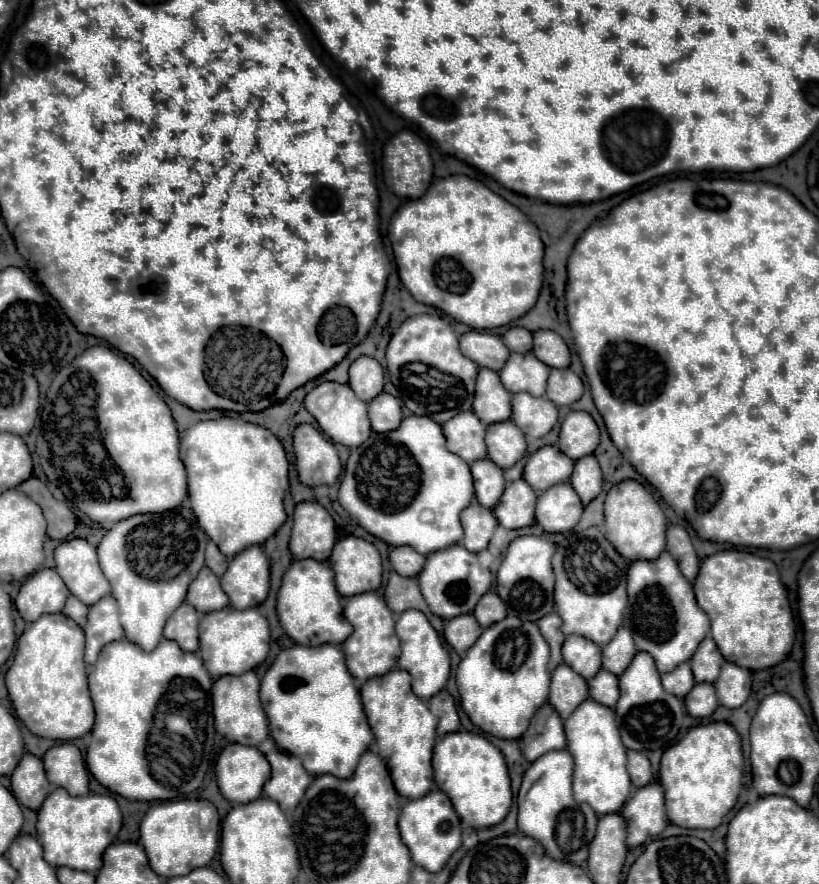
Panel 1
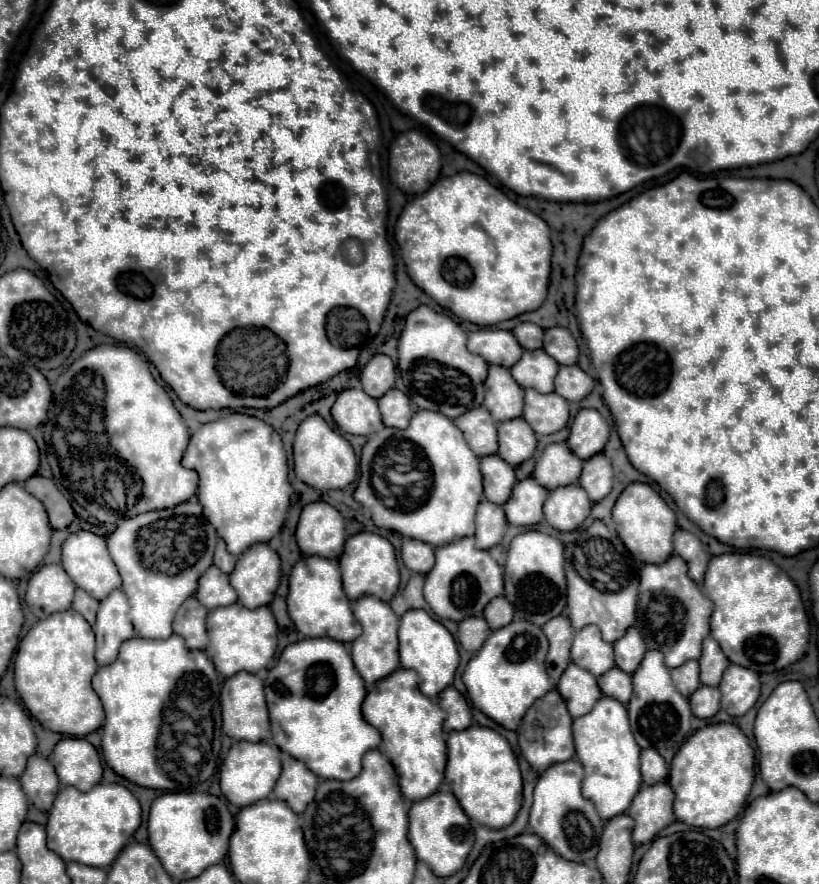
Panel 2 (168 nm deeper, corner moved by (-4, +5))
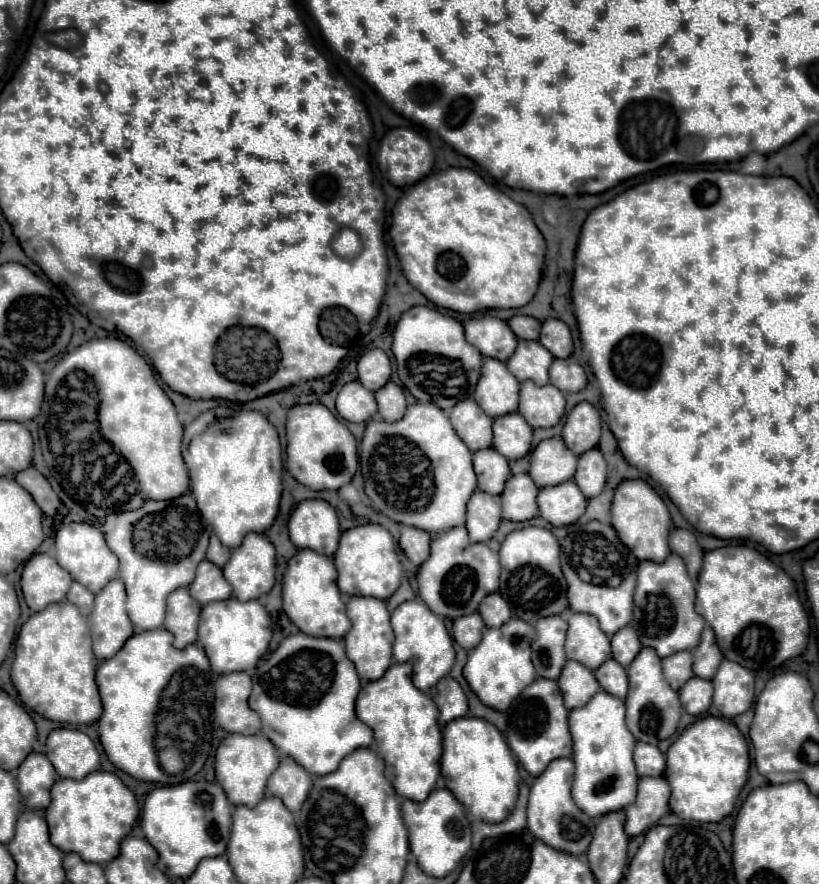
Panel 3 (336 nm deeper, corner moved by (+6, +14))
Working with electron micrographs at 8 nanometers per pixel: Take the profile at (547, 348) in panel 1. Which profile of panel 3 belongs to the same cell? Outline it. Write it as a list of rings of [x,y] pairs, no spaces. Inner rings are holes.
[[[548,318],[542,324],[540,344],[546,346],[556,358],[568,358],[572,354],[572,336],[570,328],[556,318]]]

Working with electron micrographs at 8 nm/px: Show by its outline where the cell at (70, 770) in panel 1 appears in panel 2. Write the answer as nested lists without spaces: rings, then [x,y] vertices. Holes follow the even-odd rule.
[[[66,737],[56,743],[50,761],[62,785],[72,785],[80,791],[90,791],[102,779],[102,761],[98,751],[86,741]]]

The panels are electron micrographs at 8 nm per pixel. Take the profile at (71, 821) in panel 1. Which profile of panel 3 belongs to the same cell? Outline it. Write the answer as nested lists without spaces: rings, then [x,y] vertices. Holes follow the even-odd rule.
[[[92,772],[84,780],[58,780],[52,786],[52,802],[46,810],[50,840],[62,852],[76,852],[86,862],[112,862],[122,838],[132,832],[138,818],[136,796],[112,772]]]

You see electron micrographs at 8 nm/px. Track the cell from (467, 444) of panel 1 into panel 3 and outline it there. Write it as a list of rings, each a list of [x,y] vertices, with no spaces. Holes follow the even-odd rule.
[[[474,400],[458,402],[458,406],[448,412],[448,416],[456,434],[472,452],[492,446],[492,418],[486,416]]]

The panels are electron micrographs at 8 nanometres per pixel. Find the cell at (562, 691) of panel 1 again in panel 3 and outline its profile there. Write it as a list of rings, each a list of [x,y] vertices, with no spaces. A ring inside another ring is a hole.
[[[576,660],[566,662],[562,676],[558,678],[558,686],[564,694],[564,704],[568,710],[584,706],[600,690],[594,672]]]

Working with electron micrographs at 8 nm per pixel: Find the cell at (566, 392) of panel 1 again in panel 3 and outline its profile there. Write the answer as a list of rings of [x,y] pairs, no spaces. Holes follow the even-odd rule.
[[[554,360],[550,366],[550,384],[562,392],[580,392],[586,386],[586,372],[576,360]]]

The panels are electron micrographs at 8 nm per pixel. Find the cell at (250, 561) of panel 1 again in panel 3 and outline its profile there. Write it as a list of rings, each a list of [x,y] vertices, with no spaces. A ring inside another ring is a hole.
[[[246,534],[242,546],[232,550],[226,562],[224,578],[232,586],[232,596],[238,600],[254,600],[274,586],[276,556],[274,546],[264,534]]]

